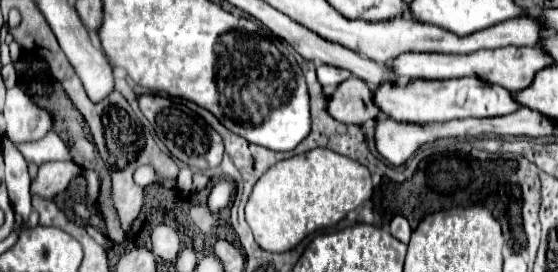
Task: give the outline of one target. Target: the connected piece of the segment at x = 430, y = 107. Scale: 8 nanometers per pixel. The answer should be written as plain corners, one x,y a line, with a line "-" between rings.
456,78
456,80
408,80
406,84
400,82
382,82
374,92
372,92
372,100
378,106
380,112
388,114
390,118
398,120
398,122
418,122
418,124
426,124
426,122
446,122
446,120
454,120
454,118
492,118
492,116
506,116
514,110
518,110
518,104
514,104
514,100
510,100
510,92
504,90
502,86
496,84
486,84
478,78

